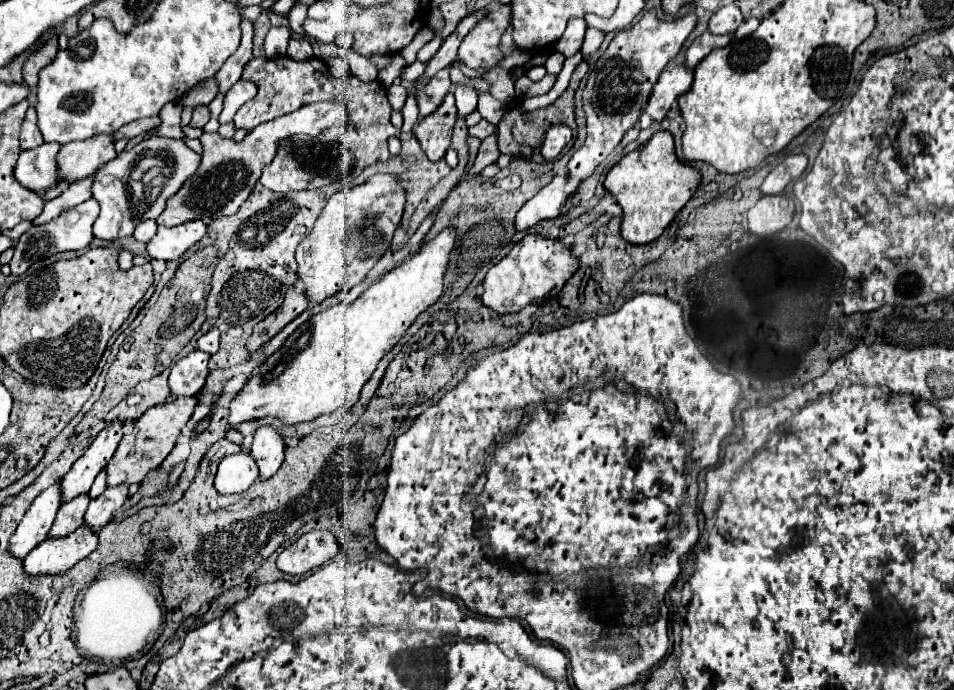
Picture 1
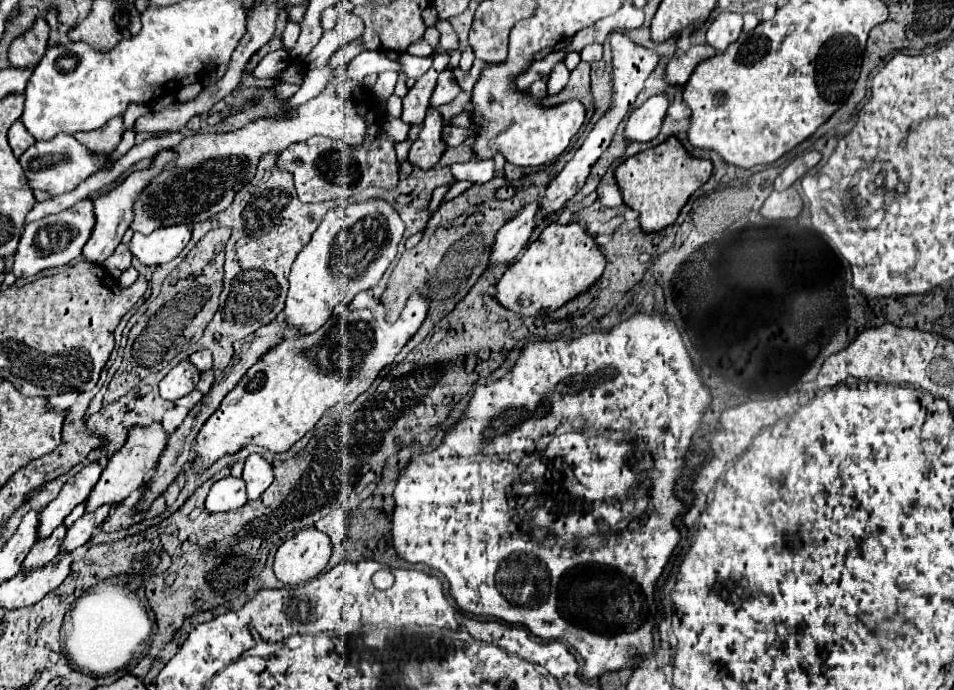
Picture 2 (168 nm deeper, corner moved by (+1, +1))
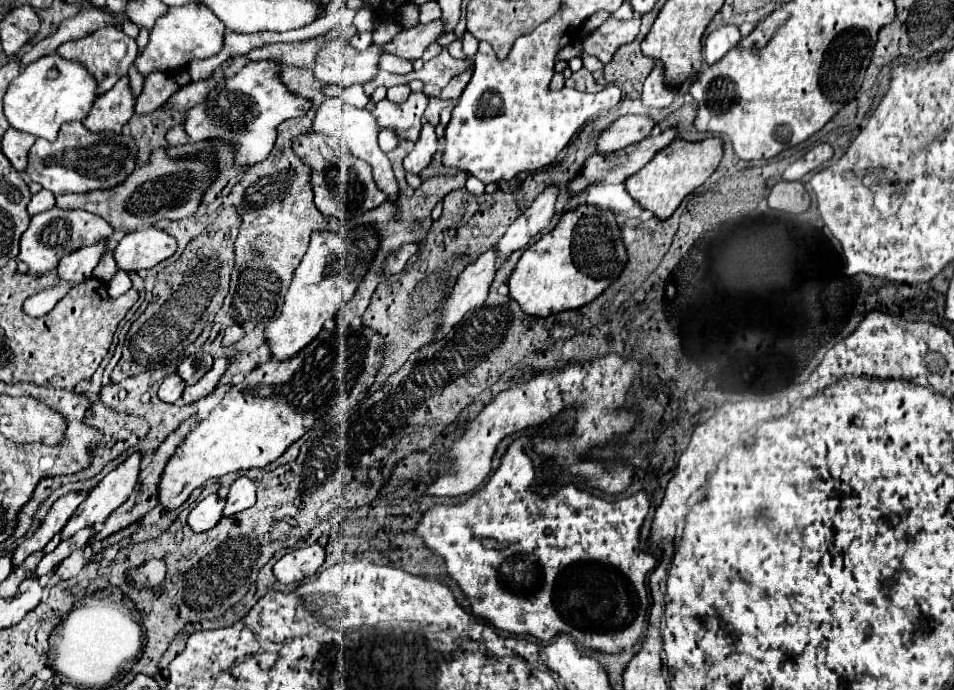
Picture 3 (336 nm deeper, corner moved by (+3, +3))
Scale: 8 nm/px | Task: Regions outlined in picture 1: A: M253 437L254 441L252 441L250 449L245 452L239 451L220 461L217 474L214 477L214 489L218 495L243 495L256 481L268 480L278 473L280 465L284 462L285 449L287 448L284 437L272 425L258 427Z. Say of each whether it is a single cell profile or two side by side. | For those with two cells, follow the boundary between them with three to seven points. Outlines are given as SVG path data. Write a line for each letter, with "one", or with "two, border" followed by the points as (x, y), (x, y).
A: two, border (248, 450), (248, 454), (257, 466), (256, 477), (258, 480)

